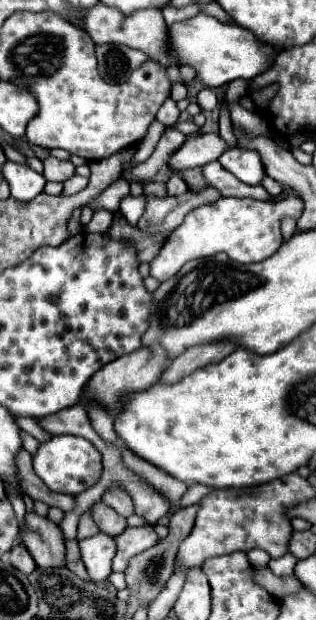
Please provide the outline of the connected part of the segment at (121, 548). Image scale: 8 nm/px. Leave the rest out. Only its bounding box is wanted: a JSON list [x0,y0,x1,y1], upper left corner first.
[114,526,158,572]

